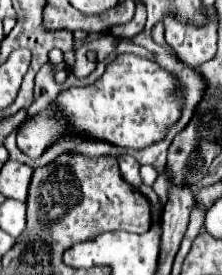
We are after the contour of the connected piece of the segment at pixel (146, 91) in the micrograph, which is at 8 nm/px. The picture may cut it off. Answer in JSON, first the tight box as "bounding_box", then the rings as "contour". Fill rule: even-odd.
{"bounding_box":[17,54,183,158],"contour":[[[121,54],[111,64],[107,64],[105,74],[95,84],[73,86],[73,88],[61,90],[49,108],[41,110],[39,114],[35,114],[27,122],[23,122],[17,132],[17,146],[29,158],[39,158],[59,138],[71,134],[71,136],[103,140],[103,142],[109,142],[109,144],[121,146],[121,148],[135,148],[135,150],[147,148],[147,146],[163,140],[167,136],[167,132],[181,118],[183,96],[179,94],[179,90],[181,90],[179,80],[171,72],[163,70],[157,62],[135,56],[135,54]]]}

